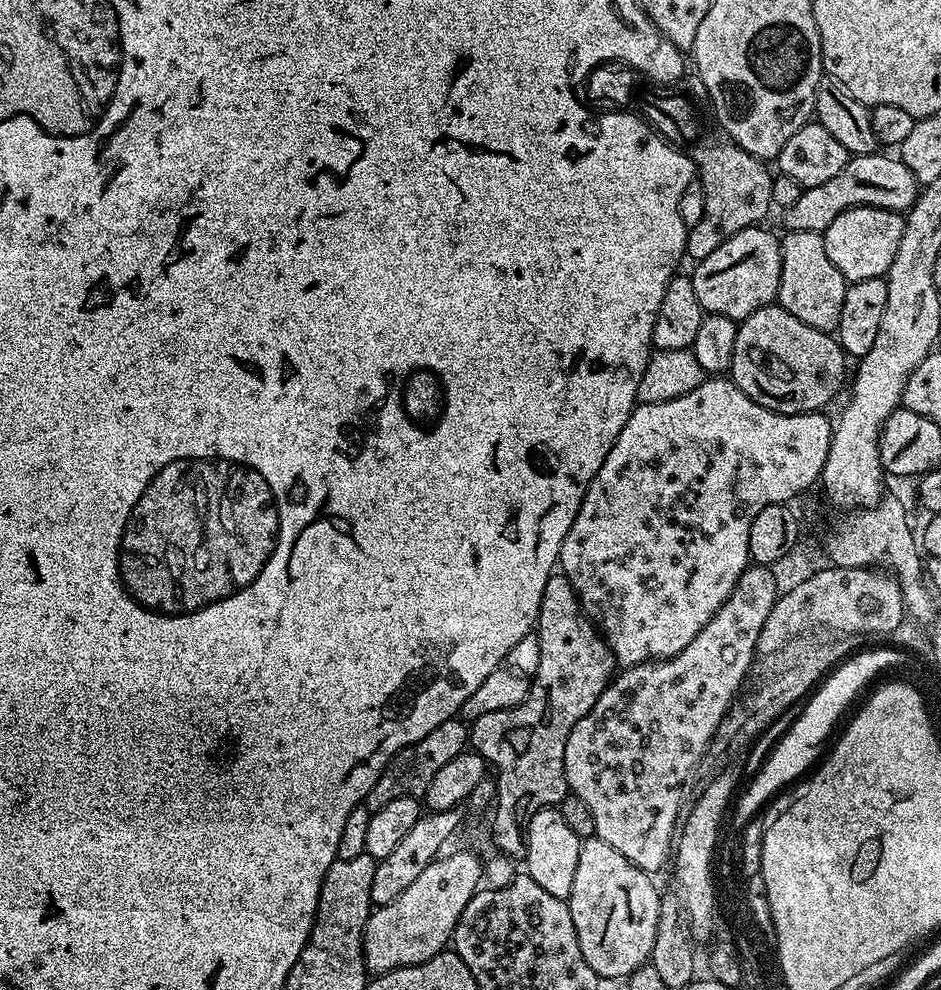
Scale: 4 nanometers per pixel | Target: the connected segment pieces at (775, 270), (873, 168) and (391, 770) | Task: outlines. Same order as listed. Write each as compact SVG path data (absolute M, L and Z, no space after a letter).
M764 226L747 228L734 234L734 238L726 238L714 254L699 260L693 268L696 269L690 272L690 279L694 294L698 294L705 313L739 322L776 300L782 270L780 240Z
M880 155L852 156L848 164L842 166L842 170L834 174L834 178L830 178L830 182L822 182L822 186L805 188L802 198L798 198L794 206L783 209L785 224L783 227L790 232L810 230L823 234L838 214L842 214L847 208L862 206L907 213L918 195L914 174L910 174L910 170L906 170L904 163L895 155Z
M453 718L442 722L442 726L434 726L434 730L426 734L426 738L418 738L418 742L401 748L400 753L386 766L386 770L382 770L378 782L374 782L368 795L366 801L368 811L373 813L382 810L382 806L394 802L394 798L423 797L426 786L430 786L434 774L438 774L438 770L442 770L446 762L458 758L458 754L466 751L469 744L470 728L463 719Z

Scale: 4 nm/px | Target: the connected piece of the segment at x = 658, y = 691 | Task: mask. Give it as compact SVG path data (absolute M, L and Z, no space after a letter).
M752 564L745 567L744 573L740 575L738 580L738 586L732 591L730 598L718 609L714 618L710 618L710 622L706 622L706 626L694 638L694 642L690 642L690 646L686 646L686 650L674 654L668 660L648 660L645 664L617 671L608 681L606 690L602 690L598 702L594 702L594 706L590 706L590 710L585 716L578 718L574 730L570 730L570 738L566 738L564 773L566 774L568 791L571 795L582 798L582 802L586 802L587 808L590 809L590 815L594 818L594 826L596 827L595 839L606 842L606 846L614 846L614 850L618 850L618 854L622 854L622 858L626 858L631 864L641 868L643 872L656 874L656 871L664 863L666 865L669 863L670 853L674 848L674 833L678 828L682 789L689 783L690 777L696 771L696 765L707 751L720 724L729 715L727 712L733 707L733 699L741 691L742 685L749 675L749 668L752 665L756 643L763 630L763 623L766 622L766 618L769 617L776 604L778 589L776 590L776 576L772 572L775 571L771 567L762 564Z

